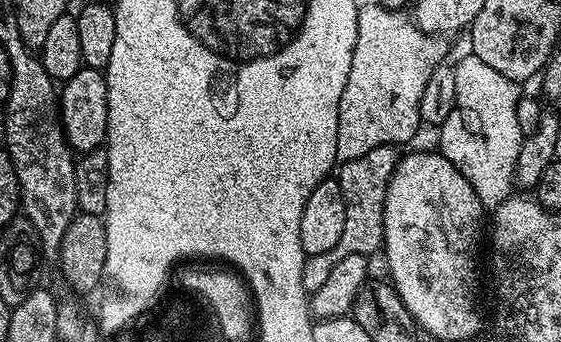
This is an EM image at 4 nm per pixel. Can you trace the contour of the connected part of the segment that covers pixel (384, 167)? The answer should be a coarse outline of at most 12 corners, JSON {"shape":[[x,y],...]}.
{"shape":[[397,146],[363,152],[339,170],[347,220],[331,252],[305,259],[318,290],[343,256],[382,249]]}

